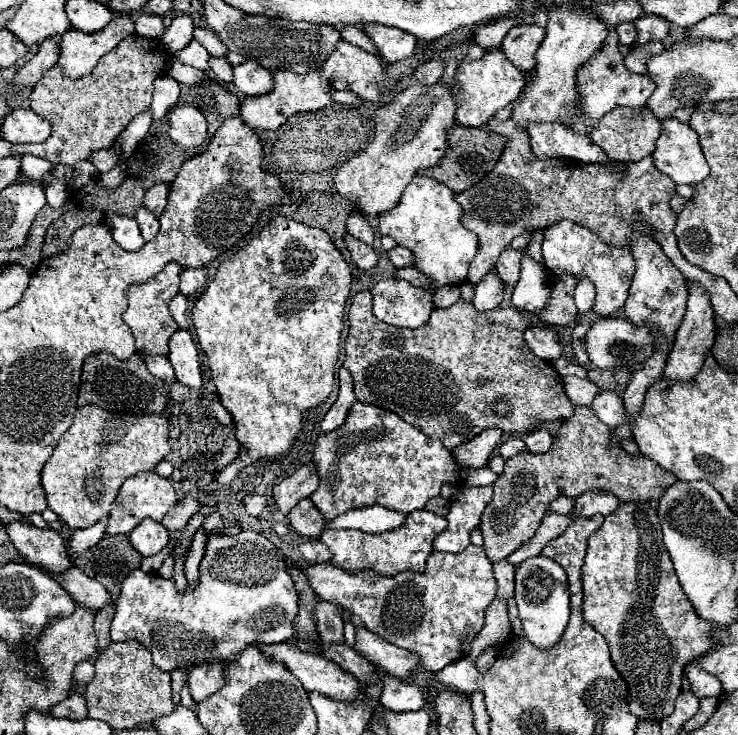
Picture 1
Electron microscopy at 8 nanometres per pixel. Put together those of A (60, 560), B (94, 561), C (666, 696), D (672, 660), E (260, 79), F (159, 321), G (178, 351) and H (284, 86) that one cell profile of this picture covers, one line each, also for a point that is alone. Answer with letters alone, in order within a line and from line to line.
A
B
C D
E
F
G
H

